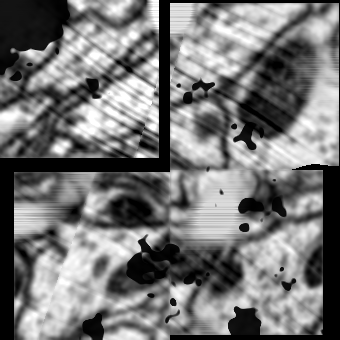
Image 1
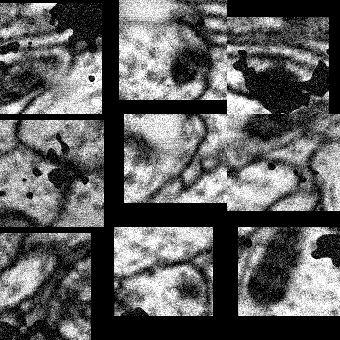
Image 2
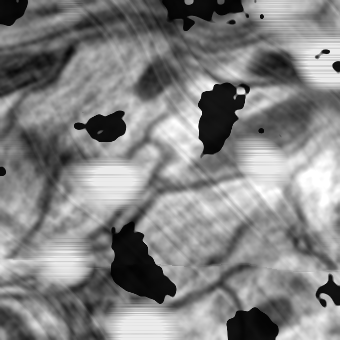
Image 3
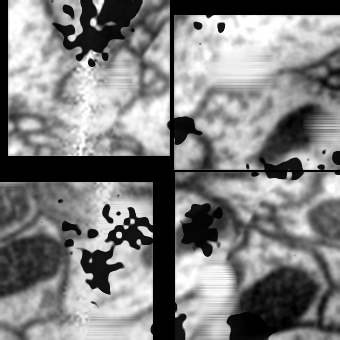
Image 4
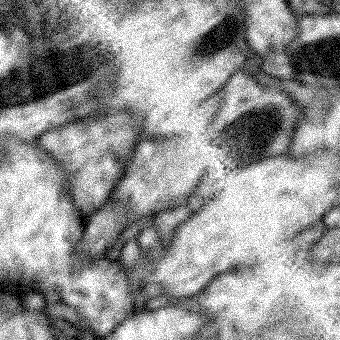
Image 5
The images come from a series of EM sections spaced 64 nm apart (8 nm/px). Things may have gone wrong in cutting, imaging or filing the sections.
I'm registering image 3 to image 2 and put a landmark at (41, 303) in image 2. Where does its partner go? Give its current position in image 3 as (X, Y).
(83, 300)

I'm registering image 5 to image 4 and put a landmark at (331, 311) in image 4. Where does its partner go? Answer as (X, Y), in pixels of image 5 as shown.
(305, 142)

